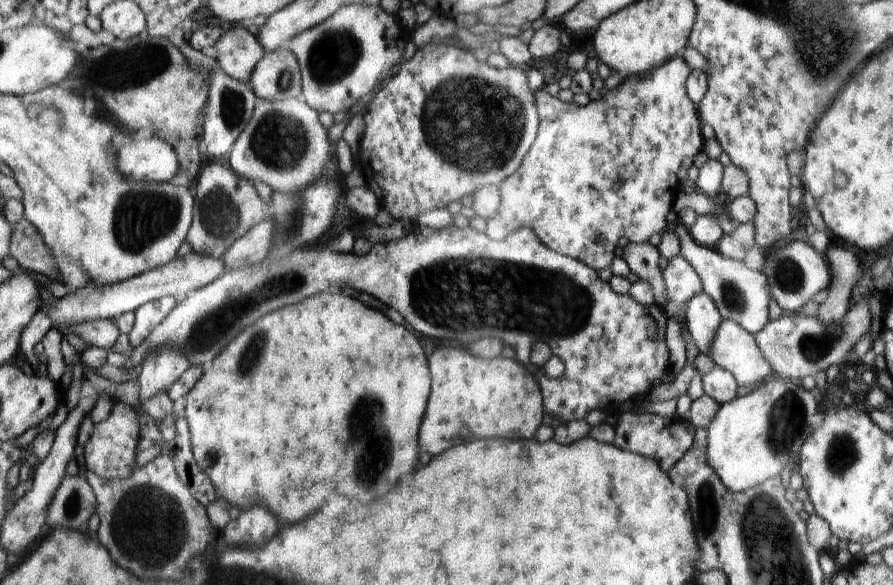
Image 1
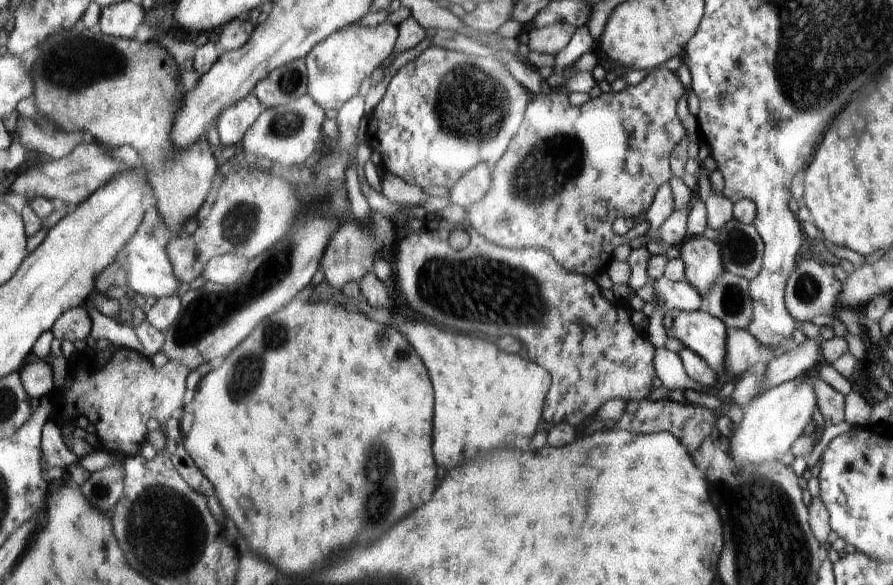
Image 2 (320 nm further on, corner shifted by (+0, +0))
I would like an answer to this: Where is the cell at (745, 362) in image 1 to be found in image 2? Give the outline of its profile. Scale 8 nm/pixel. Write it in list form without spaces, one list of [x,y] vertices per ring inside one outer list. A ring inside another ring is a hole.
[[[676,308],[670,309],[663,316],[663,323],[667,336],[672,336],[676,340],[680,340],[686,348],[692,352],[699,353],[700,357],[716,372],[719,380],[719,385],[728,382],[731,375],[728,375],[723,370],[724,359],[727,354],[727,326],[712,316],[705,308],[700,308],[695,311],[681,311]]]

